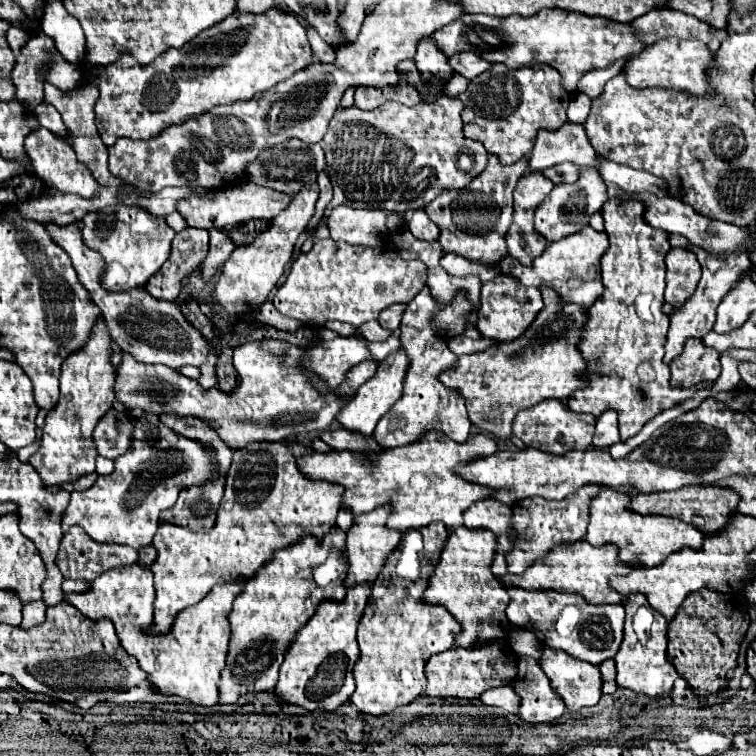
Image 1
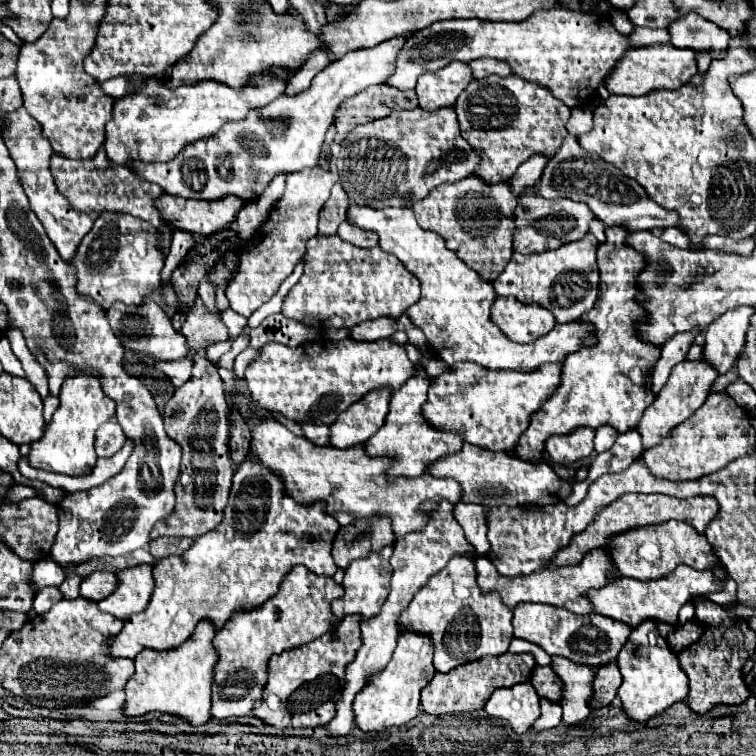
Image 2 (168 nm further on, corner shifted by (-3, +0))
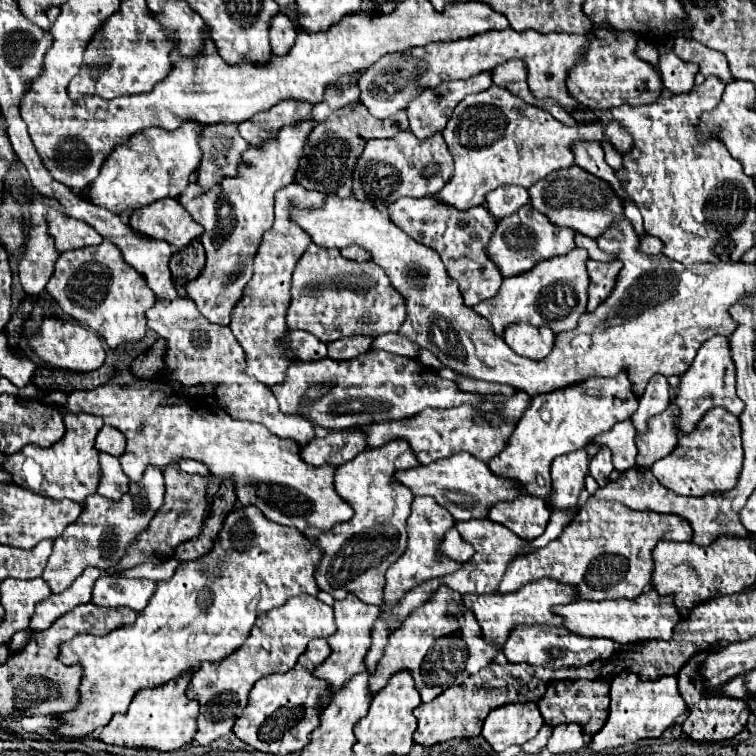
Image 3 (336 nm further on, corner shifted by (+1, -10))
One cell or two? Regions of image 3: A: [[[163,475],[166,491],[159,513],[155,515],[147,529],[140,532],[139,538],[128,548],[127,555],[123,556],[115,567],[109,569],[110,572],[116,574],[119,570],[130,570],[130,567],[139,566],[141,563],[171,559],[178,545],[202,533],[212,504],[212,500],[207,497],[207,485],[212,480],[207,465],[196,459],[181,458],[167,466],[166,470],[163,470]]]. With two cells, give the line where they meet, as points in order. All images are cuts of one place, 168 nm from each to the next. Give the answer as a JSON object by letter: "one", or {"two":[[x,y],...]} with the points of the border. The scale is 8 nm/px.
{"A":"one"}

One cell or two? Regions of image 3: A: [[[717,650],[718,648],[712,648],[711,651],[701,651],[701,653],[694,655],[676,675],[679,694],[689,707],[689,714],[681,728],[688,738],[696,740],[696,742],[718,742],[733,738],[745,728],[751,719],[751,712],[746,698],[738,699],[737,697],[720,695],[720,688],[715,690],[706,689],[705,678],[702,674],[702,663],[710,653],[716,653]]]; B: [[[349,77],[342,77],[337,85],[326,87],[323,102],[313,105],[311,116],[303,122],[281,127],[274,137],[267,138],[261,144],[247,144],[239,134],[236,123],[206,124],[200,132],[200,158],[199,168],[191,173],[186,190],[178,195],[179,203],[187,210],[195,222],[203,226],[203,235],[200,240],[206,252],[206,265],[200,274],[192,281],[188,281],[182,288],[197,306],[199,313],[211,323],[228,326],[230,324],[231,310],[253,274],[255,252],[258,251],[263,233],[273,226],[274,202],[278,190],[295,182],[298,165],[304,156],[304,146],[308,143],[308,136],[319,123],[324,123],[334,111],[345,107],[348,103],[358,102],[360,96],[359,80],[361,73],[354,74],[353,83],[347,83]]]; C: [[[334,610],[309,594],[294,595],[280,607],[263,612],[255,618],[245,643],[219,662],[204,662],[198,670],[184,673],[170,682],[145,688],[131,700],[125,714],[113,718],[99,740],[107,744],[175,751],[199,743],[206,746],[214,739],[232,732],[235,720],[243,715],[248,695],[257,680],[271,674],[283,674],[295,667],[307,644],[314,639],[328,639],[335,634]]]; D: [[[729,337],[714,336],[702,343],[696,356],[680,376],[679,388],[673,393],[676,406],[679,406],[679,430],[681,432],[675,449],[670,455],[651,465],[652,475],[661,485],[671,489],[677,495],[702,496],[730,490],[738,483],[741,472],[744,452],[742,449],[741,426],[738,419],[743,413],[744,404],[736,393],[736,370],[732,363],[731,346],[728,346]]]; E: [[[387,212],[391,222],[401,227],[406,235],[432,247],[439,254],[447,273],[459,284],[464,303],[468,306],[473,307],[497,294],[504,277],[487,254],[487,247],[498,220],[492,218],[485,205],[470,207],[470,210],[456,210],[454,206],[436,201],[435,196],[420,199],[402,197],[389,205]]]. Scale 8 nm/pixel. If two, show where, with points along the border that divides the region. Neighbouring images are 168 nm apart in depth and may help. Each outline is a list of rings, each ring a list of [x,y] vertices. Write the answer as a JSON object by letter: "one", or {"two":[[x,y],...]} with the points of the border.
{"A":"one","B":{"two":[[248,144],[241,154],[236,173],[222,176],[207,190],[198,184],[197,171]]},"C":{"two":[[191,673],[186,694],[198,703],[198,710],[195,716],[194,742]]},"D":{"two":[[737,418],[721,406],[713,406],[696,422],[692,430],[681,433]]},"E":"one"}

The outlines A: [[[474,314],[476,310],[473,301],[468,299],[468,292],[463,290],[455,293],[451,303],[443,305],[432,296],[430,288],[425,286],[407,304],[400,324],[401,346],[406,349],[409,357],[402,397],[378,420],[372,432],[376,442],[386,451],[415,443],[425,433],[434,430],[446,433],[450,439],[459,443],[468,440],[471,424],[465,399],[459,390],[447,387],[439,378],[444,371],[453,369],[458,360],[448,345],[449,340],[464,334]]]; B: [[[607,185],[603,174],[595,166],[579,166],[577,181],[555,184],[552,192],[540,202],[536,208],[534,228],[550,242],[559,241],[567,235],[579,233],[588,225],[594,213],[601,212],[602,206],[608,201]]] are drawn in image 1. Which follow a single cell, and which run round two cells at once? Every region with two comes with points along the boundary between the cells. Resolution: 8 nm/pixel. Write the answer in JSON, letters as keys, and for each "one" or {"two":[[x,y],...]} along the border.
{"A":"one","B":"one"}

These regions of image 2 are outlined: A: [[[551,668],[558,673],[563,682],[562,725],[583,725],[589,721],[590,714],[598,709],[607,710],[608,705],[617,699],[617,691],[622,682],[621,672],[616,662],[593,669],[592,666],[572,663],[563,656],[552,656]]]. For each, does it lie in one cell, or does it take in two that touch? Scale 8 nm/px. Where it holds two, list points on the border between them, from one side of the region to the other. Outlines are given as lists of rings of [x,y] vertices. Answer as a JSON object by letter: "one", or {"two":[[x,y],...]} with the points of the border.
{"A":{"two":[[595,669],[591,681],[591,694],[587,699],[587,705],[593,710]]}}

